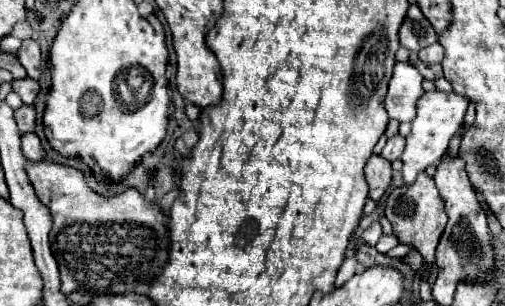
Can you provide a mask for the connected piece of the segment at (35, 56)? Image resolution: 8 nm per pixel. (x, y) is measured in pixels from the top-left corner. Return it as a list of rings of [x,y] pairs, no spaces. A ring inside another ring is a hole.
[[[23,40],[21,48],[17,50],[17,58],[21,66],[27,70],[27,76],[37,80],[41,76],[41,52],[35,40]]]

